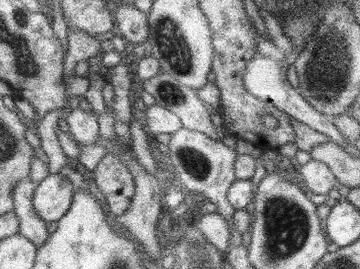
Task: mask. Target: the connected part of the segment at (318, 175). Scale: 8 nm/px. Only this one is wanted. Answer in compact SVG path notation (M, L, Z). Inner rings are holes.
M309 160L303 165L293 165L294 170L305 183L308 191L316 195L325 195L333 188L339 186L331 169L321 161Z

